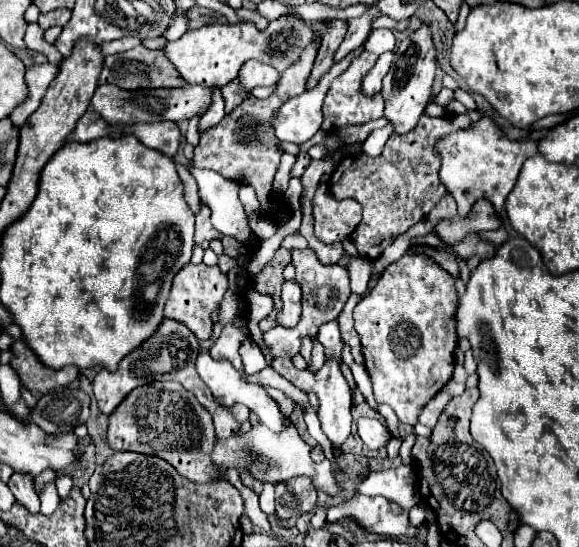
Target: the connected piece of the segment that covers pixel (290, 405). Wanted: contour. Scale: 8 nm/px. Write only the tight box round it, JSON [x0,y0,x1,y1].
[265,386,296,416]

